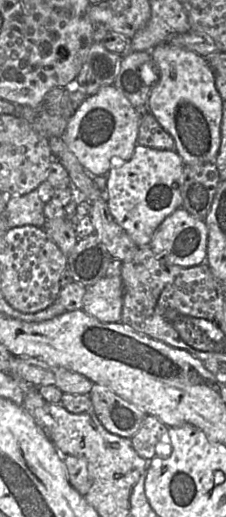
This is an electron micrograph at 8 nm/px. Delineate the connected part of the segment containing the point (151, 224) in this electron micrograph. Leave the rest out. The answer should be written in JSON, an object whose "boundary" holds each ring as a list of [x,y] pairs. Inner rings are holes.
{"boundary":[[[137,144],[131,159],[105,175],[109,210],[137,246],[149,246],[156,228],[182,207],[180,179],[184,165],[175,149],[160,150]]]}

